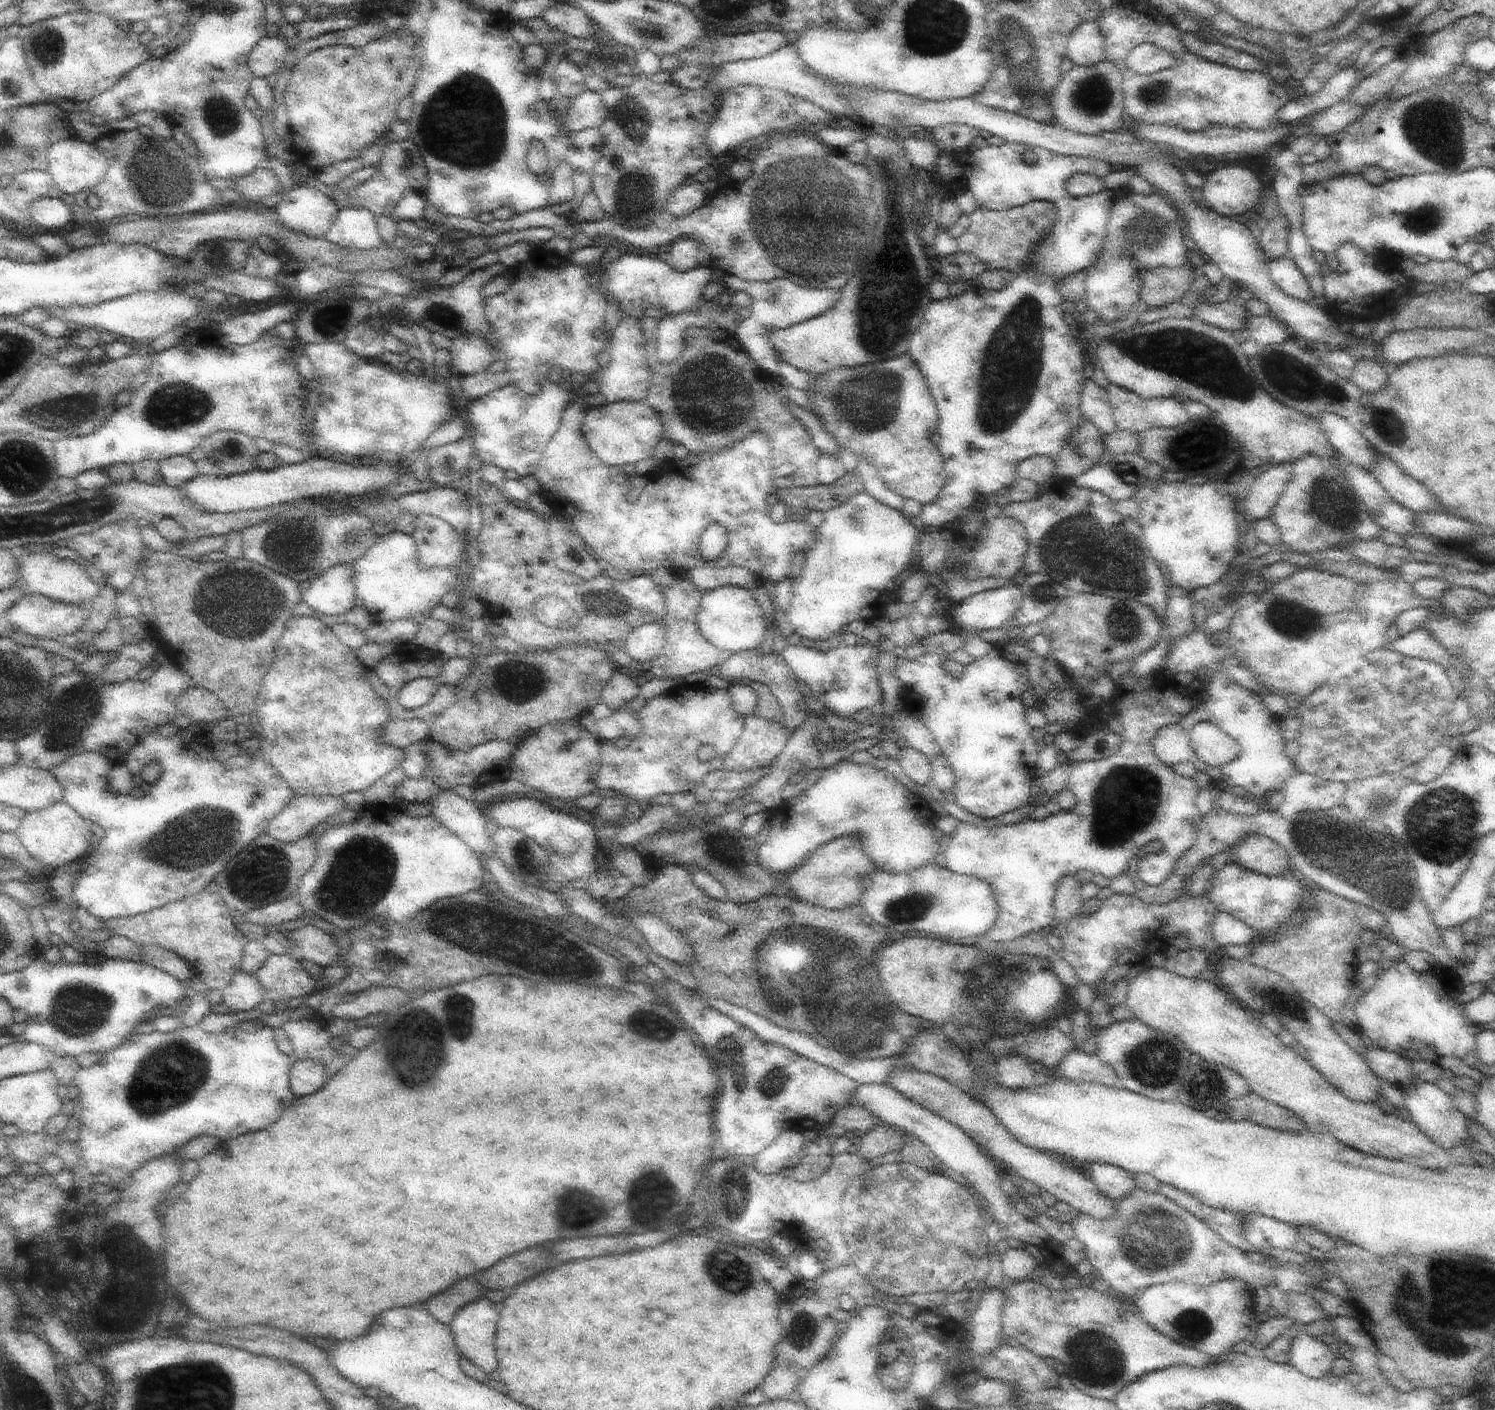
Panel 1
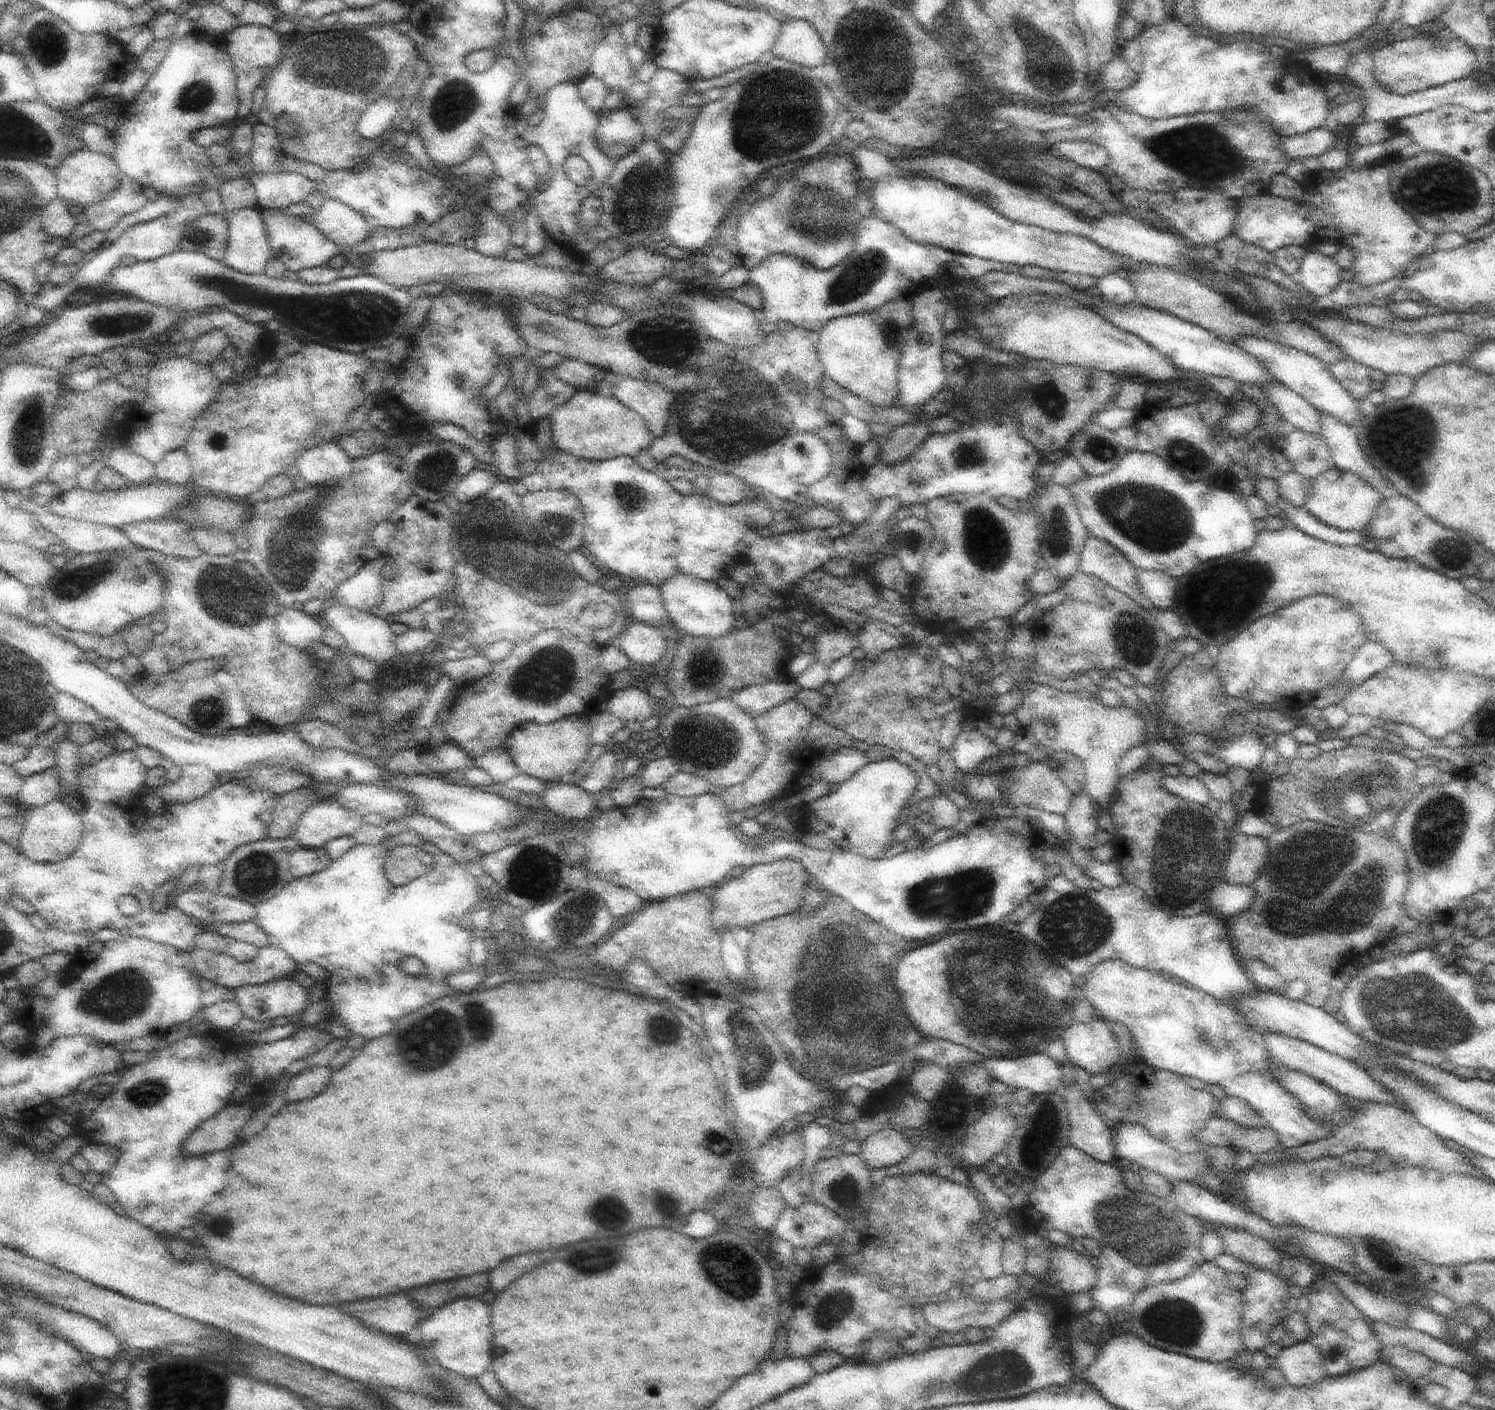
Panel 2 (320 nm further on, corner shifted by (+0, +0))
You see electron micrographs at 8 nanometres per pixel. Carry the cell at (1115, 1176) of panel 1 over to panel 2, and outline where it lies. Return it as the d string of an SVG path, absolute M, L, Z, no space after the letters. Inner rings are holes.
M1076 1082L1073 1086L1065 1086L1062 1094L1070 1123L1069 1143L1104 1164L1111 1163L1117 1154L1114 1129L1084 1097Z

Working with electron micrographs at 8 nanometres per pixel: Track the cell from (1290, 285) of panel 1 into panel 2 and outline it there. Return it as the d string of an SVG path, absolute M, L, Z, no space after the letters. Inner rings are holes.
M1309 250L1300 267L1300 284L1315 296L1328 296L1343 281L1342 272L1344 269L1334 257Z

